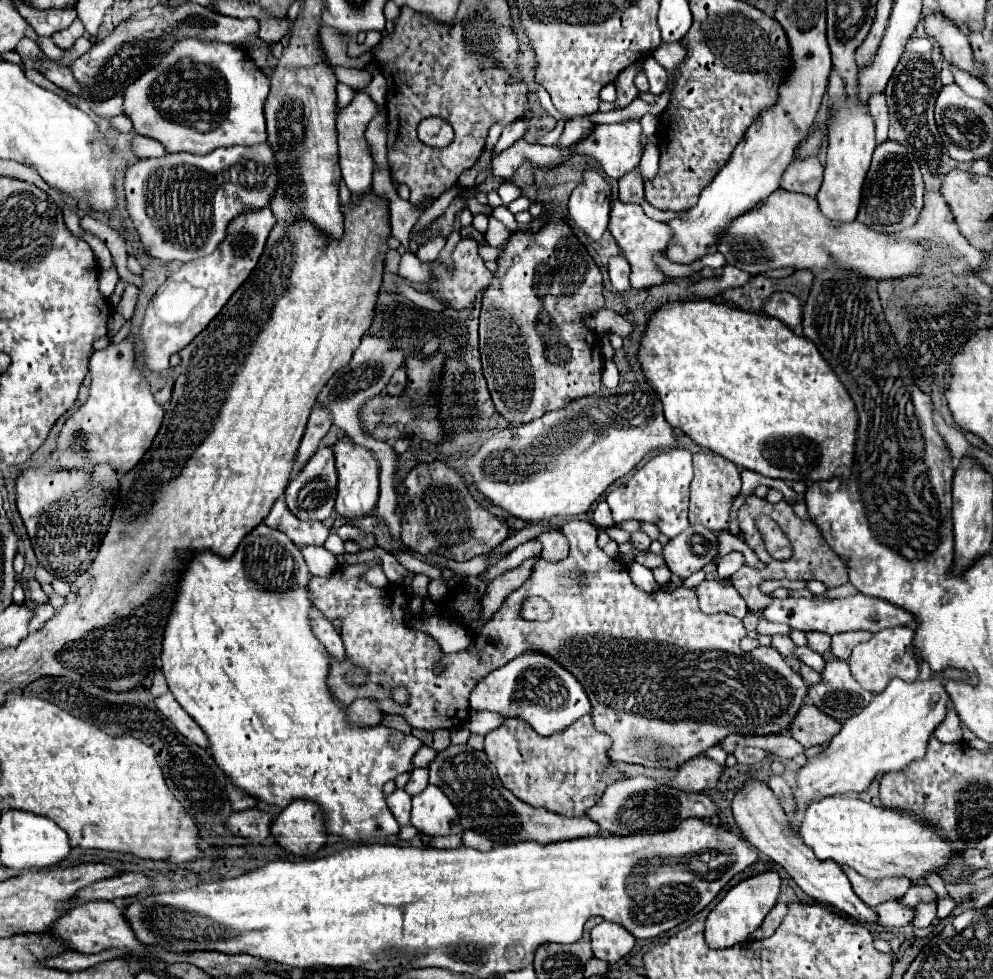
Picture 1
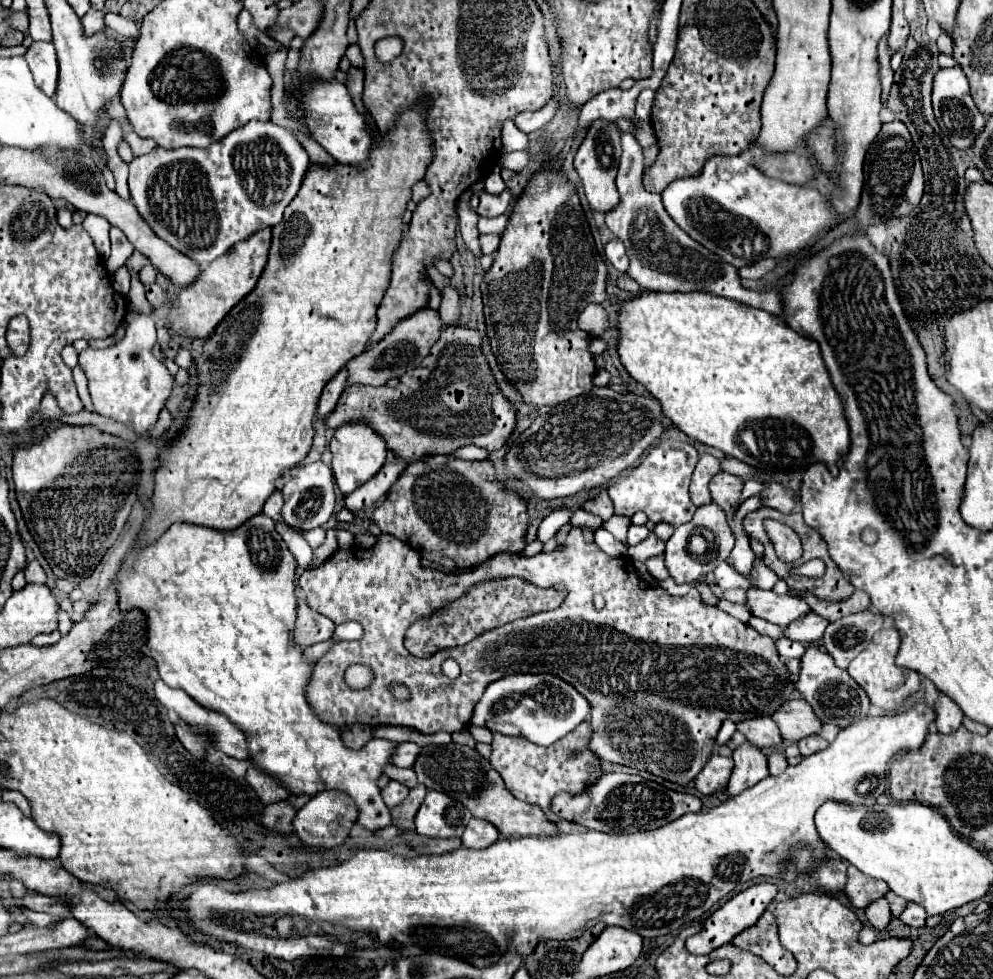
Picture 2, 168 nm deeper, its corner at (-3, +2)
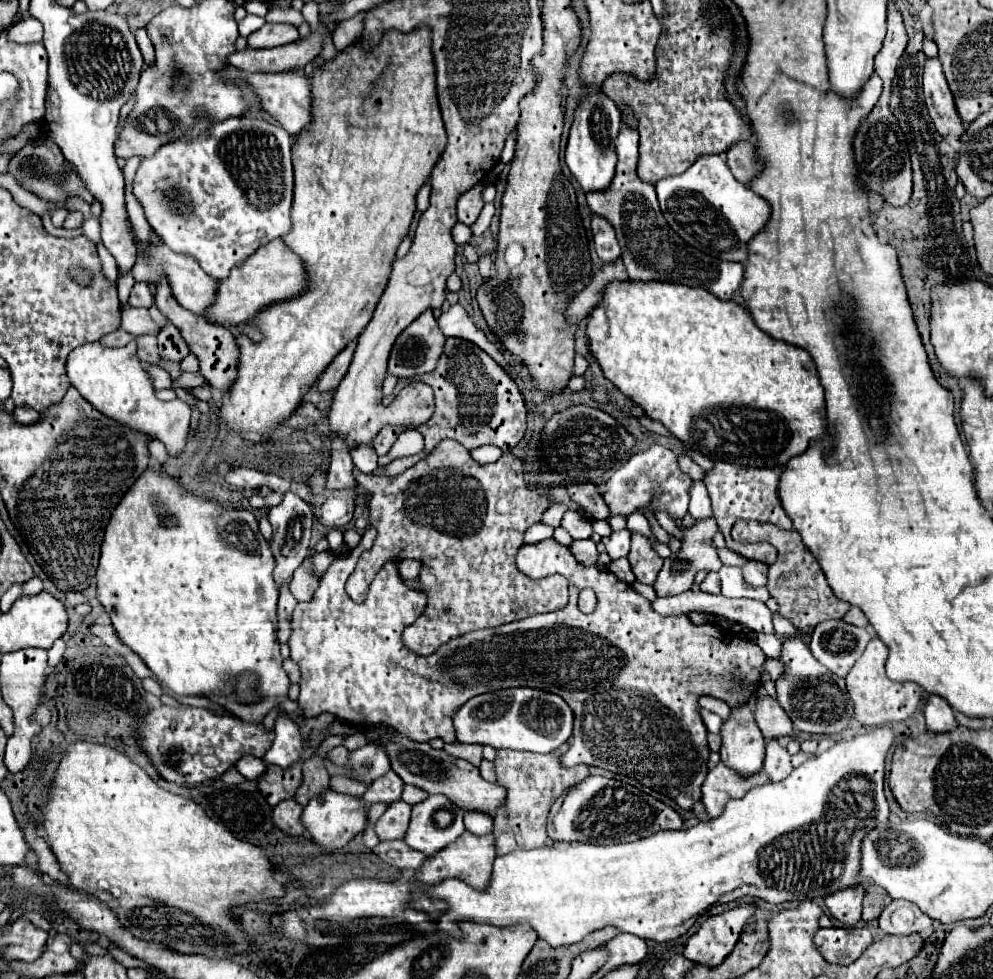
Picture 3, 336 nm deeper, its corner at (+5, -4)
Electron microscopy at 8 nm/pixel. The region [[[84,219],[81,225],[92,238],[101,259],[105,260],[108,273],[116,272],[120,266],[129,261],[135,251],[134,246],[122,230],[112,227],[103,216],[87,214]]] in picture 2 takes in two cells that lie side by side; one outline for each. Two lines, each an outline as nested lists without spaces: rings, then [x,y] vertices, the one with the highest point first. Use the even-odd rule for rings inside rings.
[[[87,214],[85,220],[82,221],[82,227],[89,234],[90,238],[94,242],[94,246],[97,252],[100,254],[101,259],[105,261],[110,257],[111,254],[111,241],[110,241],[110,230],[112,229],[111,224],[98,214]]]
[[[112,227],[109,232],[112,251],[110,257],[105,261],[105,265],[108,273],[114,273],[120,266],[125,265],[125,262],[129,261],[135,248],[119,228]]]

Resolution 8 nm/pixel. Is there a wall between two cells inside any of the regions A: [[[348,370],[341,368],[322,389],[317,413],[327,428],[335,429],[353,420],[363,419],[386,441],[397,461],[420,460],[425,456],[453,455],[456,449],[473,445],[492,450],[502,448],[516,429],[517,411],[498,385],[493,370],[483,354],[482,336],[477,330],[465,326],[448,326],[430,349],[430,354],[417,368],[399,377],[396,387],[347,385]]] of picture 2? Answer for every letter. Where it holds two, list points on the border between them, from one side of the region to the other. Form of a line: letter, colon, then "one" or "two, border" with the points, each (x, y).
A: two, border (346, 384), (337, 403), (324, 419)

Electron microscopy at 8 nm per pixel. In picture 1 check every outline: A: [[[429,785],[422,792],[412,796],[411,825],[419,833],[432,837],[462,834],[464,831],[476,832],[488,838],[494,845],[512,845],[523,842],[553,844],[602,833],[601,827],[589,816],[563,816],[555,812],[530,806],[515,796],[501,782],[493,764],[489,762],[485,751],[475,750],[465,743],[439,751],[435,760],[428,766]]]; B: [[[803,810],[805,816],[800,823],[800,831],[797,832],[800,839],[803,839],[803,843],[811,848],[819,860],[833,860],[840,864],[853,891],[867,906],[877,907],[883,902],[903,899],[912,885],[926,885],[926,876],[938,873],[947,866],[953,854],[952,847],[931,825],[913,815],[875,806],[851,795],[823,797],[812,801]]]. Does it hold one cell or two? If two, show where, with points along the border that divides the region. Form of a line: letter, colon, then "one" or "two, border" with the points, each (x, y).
A: two, border (430, 783), (436, 784), (453, 804), (459, 817), (460, 825), (464, 830)
B: two, border (841, 867), (846, 864), (863, 876), (873, 879), (905, 875), (912, 884)

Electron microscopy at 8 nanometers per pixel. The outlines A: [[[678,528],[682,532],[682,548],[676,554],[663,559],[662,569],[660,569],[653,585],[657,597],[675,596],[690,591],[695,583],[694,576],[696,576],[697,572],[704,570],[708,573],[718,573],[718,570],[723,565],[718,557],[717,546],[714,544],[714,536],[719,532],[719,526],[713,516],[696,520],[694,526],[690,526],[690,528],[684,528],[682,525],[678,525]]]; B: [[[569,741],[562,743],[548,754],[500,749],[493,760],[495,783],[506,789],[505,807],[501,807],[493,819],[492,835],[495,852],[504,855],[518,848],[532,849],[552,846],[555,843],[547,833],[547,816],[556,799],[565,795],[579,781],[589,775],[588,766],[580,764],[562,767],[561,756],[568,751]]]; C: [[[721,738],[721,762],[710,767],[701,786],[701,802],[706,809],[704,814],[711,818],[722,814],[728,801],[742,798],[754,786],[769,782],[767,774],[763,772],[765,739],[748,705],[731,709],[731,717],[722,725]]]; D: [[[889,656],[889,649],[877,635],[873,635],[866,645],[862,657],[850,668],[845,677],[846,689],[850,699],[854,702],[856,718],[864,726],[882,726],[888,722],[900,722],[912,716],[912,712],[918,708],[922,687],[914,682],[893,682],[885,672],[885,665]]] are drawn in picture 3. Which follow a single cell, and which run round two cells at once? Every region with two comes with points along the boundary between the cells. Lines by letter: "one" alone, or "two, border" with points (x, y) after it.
A: one
B: one
C: two, border (721, 760), (744, 777), (762, 771)
D: one

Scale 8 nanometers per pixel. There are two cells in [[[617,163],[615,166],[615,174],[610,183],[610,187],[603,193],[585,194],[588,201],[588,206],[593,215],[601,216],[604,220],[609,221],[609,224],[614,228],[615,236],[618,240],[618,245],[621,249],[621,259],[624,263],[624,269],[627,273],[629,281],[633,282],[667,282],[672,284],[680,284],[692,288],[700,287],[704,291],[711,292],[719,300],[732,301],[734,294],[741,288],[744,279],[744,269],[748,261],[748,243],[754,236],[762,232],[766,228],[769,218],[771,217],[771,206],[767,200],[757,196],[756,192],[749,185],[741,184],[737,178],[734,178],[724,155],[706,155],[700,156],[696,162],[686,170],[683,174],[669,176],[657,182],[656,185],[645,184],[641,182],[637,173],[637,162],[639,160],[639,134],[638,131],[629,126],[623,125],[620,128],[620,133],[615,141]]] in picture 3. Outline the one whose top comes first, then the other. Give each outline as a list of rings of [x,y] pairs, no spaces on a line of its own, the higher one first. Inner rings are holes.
[[[623,125],[615,141],[617,163],[610,187],[603,193],[585,194],[593,215],[601,216],[614,228],[621,259],[629,281],[667,282],[692,288],[700,287],[719,300],[732,301],[741,288],[745,265],[718,260],[689,246],[666,222],[657,200],[655,185],[641,182],[637,173],[639,160],[638,131]]]
[[[724,155],[700,156],[683,174],[663,178],[655,185],[666,222],[689,246],[715,259],[747,265],[748,243],[766,228],[771,217],[767,200],[734,178]]]

